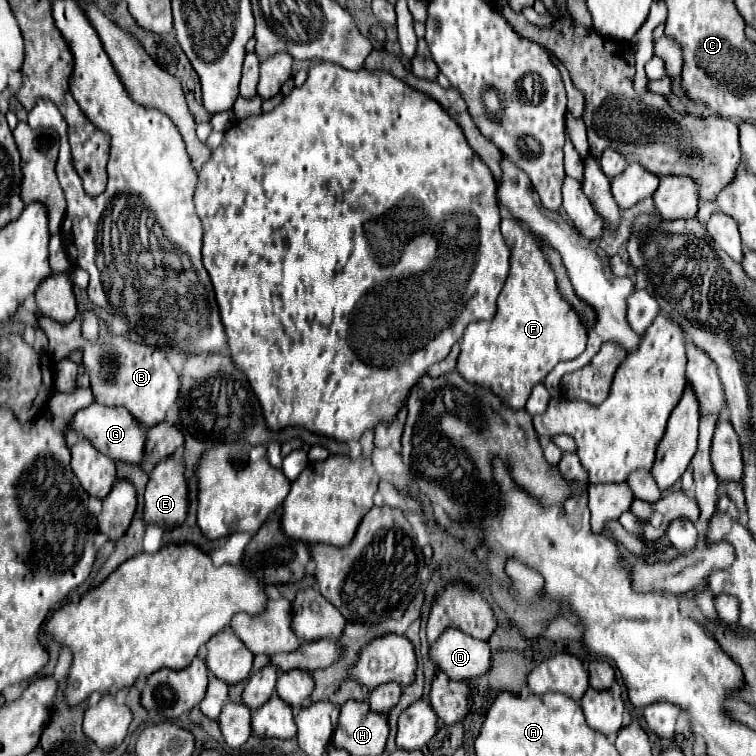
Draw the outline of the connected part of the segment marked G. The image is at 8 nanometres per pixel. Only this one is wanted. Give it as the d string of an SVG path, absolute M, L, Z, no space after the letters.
M92 403L86 409L80 409L72 415L72 419L66 423L66 431L76 431L76 433L84 435L102 455L106 455L114 461L140 463L140 453L144 453L146 429L140 429L140 425L136 425L132 421L132 415L126 409Z

